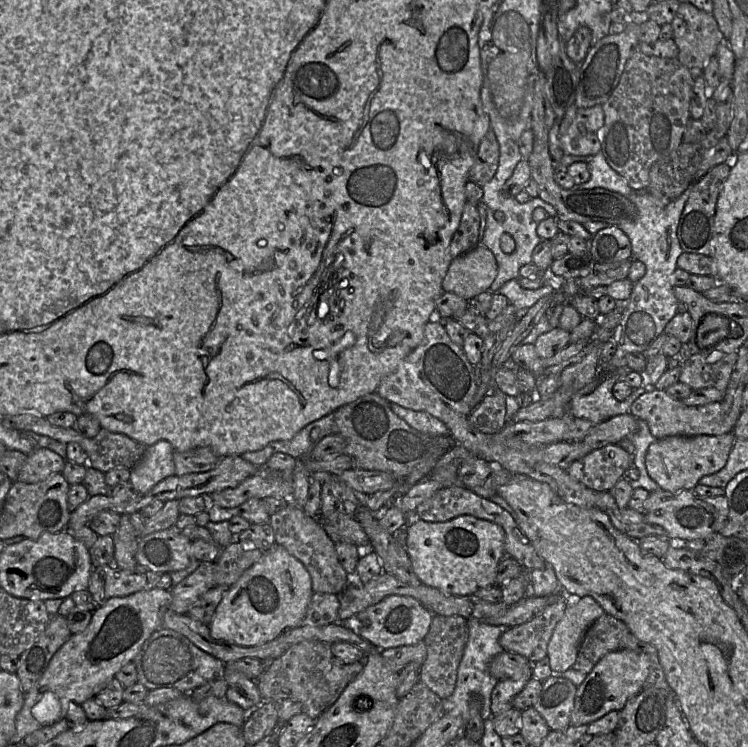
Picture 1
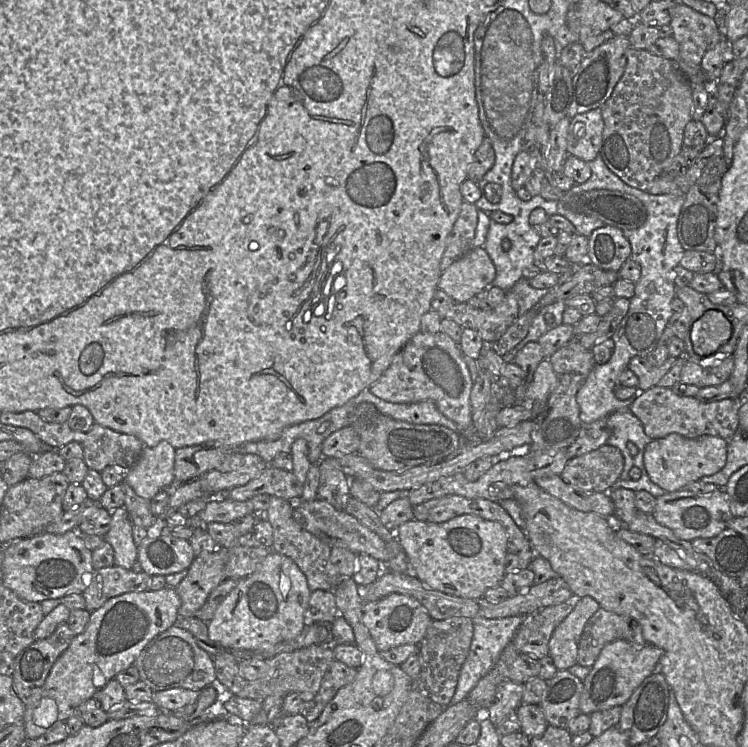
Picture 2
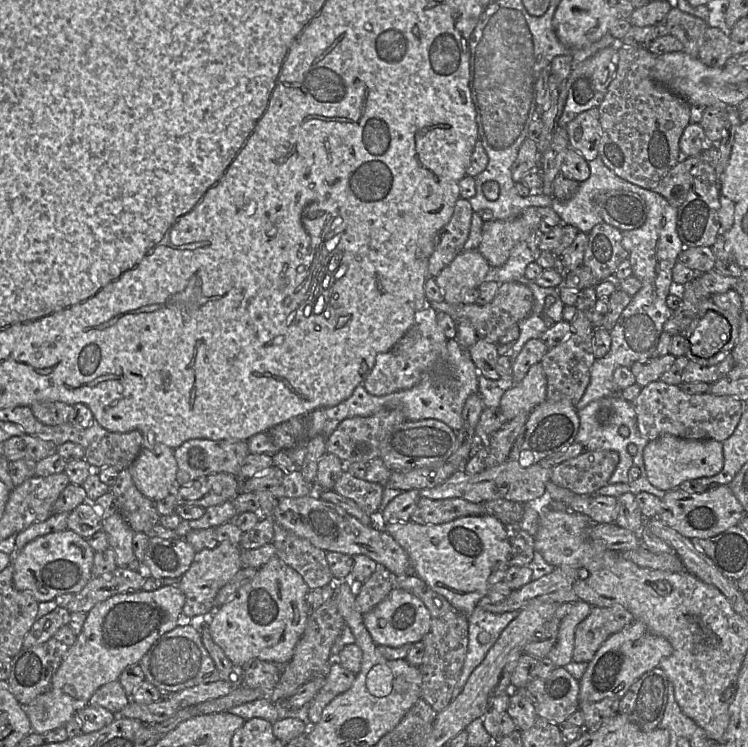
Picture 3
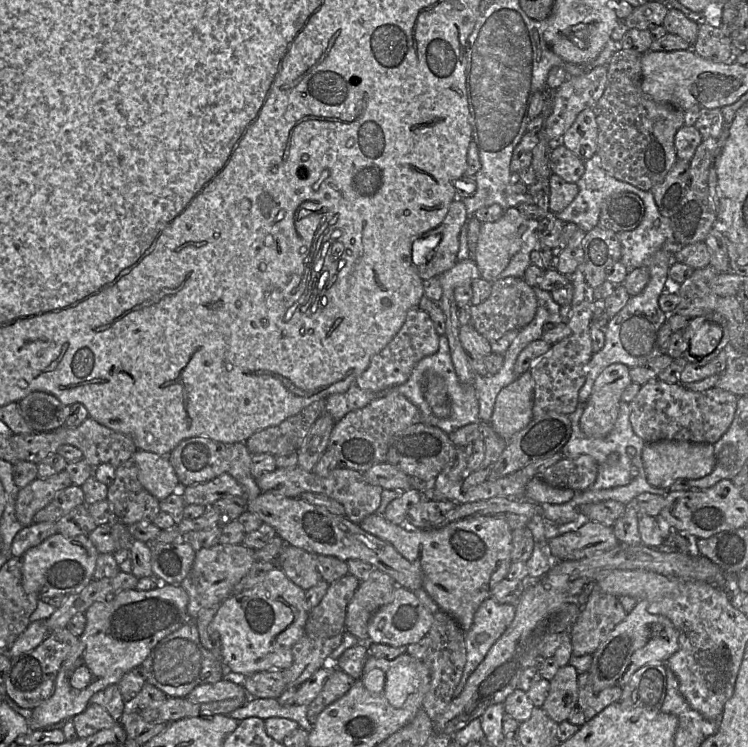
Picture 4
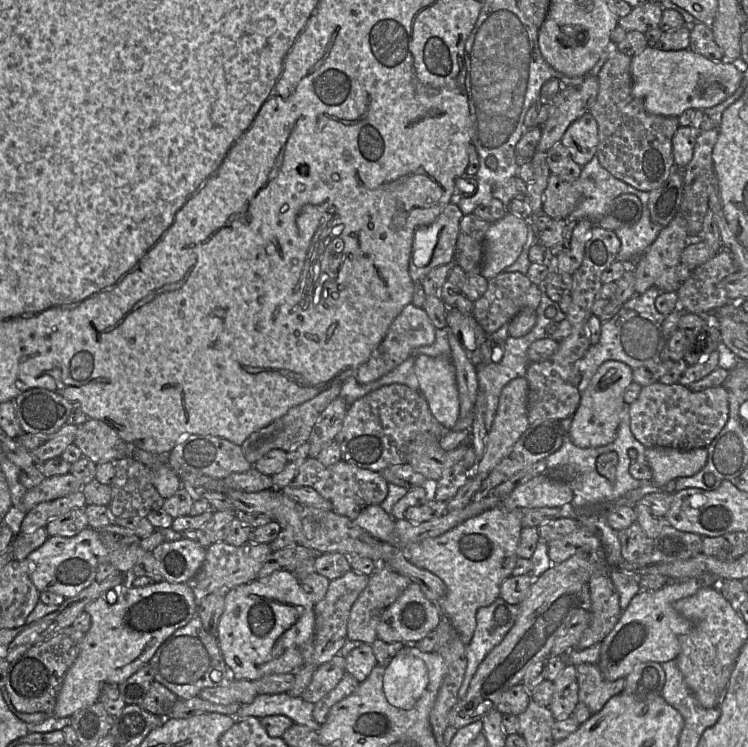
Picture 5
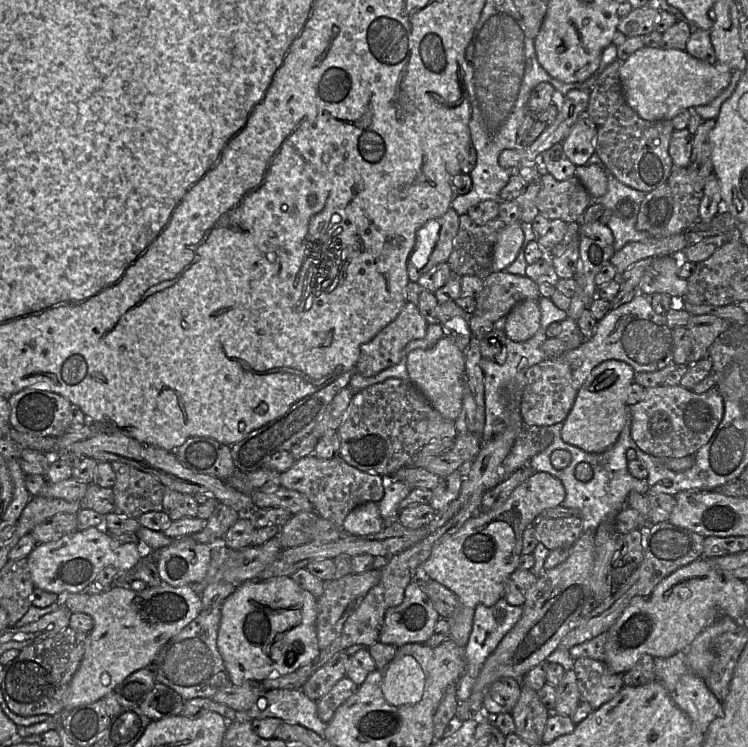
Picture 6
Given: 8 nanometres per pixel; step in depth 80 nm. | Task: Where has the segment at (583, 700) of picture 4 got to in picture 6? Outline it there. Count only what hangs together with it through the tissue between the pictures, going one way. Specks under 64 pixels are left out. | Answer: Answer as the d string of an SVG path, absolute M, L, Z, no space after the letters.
M582 657L574 660L580 698L596 710L610 701L623 687L623 675L614 673L604 661Z

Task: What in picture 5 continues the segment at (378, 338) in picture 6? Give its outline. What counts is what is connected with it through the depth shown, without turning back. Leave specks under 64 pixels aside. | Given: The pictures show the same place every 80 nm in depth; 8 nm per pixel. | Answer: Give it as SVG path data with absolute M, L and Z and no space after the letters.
M411 303L406 305L393 320L387 334L373 350L369 359L357 368L353 376L360 384L378 380L404 362L415 348L432 345L435 341L435 331L436 328L422 308L417 308Z

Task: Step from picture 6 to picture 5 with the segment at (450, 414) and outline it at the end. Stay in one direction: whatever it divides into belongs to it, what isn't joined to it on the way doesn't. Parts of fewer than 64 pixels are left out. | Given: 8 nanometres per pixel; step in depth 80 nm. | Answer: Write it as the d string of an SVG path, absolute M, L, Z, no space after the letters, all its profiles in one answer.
M421 354L415 360L414 373L418 391L427 401L431 414L451 430L459 418L459 394L452 360Z

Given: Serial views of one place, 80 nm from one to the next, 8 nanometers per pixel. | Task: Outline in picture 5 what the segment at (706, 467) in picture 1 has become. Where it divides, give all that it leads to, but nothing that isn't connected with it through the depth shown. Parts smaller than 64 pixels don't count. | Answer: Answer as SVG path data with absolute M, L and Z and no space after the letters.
M669 447L646 448L646 459L652 471L652 483L665 487L670 481L680 477L690 477L698 473L707 462L706 448L681 451Z

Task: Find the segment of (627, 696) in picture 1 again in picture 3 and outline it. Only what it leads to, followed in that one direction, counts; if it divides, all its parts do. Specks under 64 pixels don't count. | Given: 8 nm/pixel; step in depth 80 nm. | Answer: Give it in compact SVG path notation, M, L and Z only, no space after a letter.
M634 620L621 631L609 636L588 663L580 680L579 701L621 699L635 681L659 666L660 661L672 652L673 648L667 639L651 634L643 622Z

